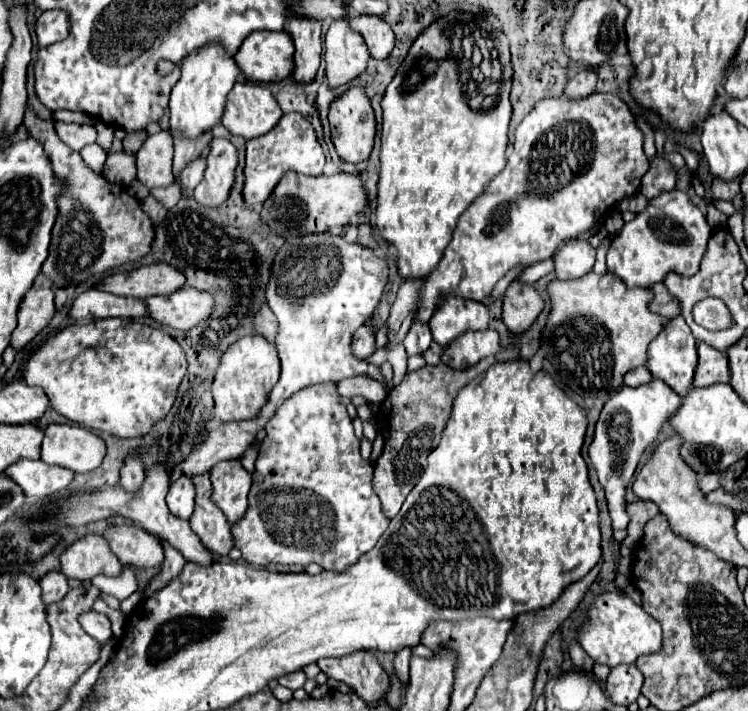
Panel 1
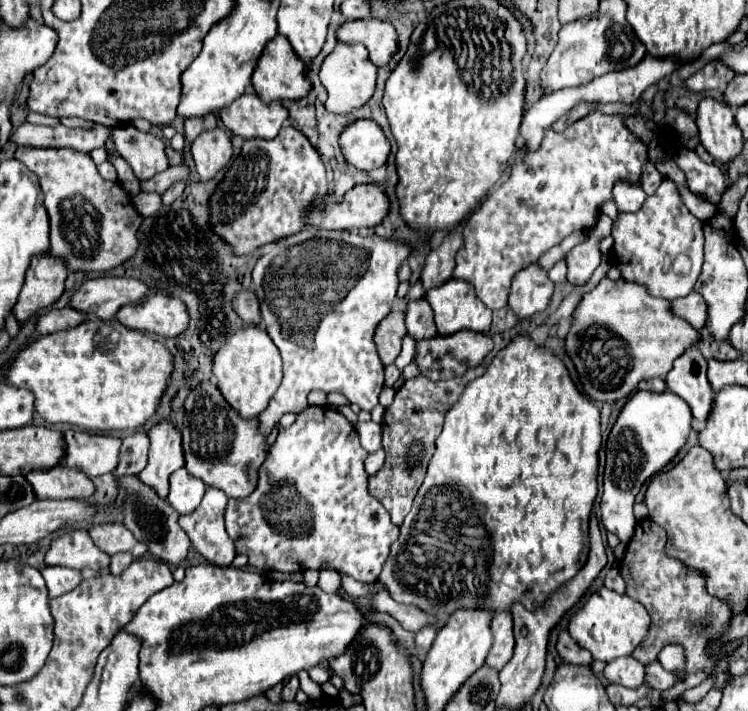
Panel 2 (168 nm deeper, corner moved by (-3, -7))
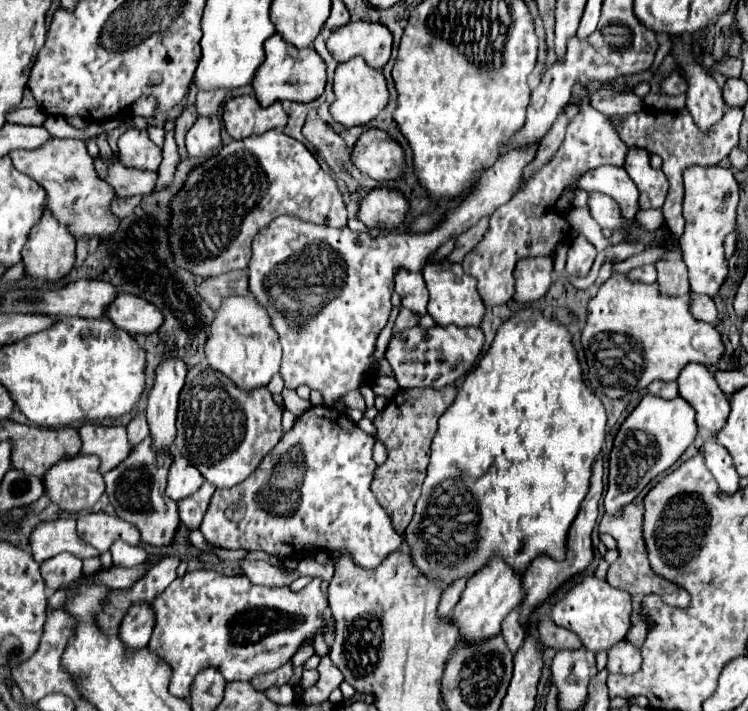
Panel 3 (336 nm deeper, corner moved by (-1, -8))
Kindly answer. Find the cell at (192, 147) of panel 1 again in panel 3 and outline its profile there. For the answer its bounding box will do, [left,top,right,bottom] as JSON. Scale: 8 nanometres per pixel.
[194,90,228,114]

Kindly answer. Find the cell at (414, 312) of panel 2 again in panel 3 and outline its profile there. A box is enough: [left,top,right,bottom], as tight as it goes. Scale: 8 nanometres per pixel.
[394,270,428,314]

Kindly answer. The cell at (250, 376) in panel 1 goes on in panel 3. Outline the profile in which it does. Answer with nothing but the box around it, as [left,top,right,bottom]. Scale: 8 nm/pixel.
[204,294,282,390]

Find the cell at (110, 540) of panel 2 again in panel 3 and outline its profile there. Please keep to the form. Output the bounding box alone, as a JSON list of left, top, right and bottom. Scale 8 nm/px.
[78,512,140,552]

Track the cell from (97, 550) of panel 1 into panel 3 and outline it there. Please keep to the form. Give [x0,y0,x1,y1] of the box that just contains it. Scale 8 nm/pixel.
[30,518,98,562]

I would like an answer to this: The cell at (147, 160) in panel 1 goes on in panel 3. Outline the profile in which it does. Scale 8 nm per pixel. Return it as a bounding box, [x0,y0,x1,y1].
[118,128,162,172]

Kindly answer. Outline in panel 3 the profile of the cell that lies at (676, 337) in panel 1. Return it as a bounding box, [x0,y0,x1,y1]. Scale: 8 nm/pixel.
[678,364,730,434]

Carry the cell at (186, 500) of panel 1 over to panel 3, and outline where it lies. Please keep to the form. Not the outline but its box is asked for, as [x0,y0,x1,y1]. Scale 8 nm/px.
[166,454,204,500]

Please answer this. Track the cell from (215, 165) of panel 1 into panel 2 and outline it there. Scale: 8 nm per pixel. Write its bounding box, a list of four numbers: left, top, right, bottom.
[190,129,232,183]

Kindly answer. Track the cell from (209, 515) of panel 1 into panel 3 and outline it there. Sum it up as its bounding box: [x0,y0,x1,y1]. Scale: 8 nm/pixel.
[178,482,216,530]

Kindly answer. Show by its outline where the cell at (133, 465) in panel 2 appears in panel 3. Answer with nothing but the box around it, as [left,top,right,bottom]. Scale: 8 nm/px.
[128,412,150,446]

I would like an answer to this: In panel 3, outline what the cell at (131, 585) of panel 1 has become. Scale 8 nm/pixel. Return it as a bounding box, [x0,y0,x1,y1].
[110,540,148,566]

